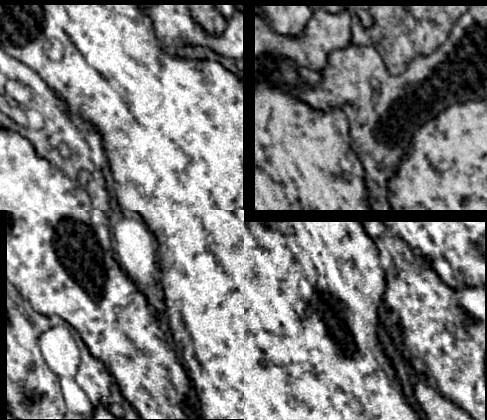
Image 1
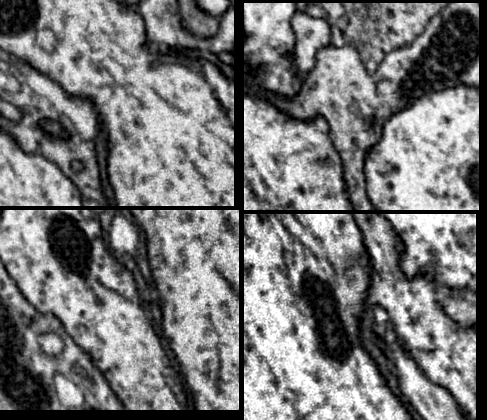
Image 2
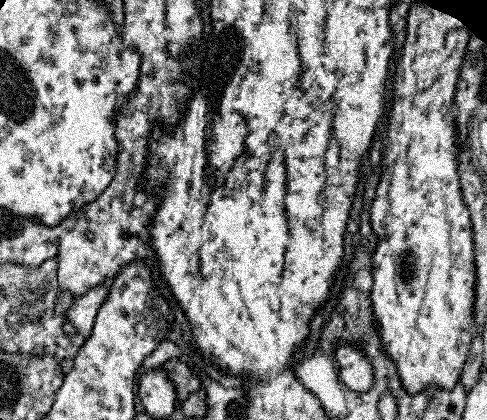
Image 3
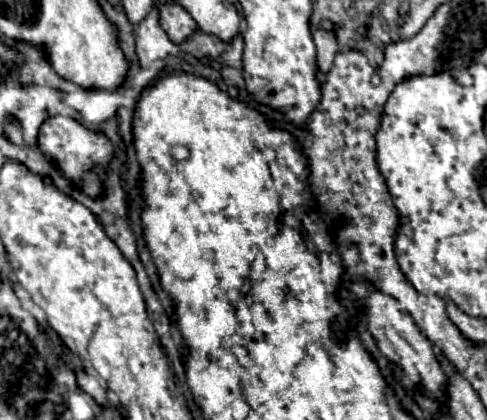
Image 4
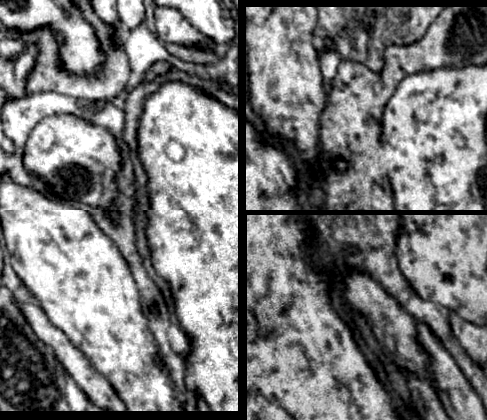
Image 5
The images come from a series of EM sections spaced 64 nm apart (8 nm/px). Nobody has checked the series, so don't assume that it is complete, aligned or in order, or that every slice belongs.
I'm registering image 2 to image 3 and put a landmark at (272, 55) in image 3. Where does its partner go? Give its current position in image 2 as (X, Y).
(291, 360)

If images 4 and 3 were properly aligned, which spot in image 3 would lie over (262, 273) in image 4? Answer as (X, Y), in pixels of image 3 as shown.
(262, 147)

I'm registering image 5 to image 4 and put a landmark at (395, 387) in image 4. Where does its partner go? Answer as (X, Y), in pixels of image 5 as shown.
(398, 392)

